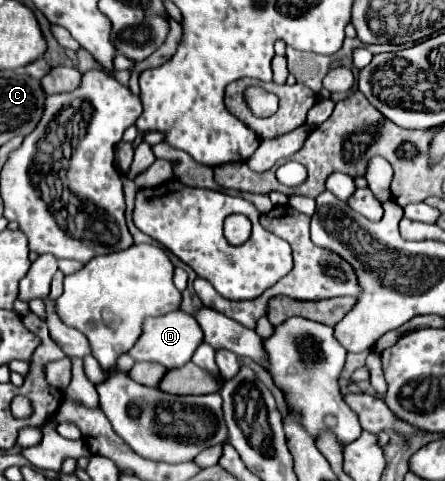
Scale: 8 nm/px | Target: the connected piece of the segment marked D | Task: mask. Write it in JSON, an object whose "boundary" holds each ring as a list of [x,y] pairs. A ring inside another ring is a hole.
{"boundary":[[[176,310],[158,318],[146,318],[142,326],[142,334],[138,342],[128,350],[128,354],[136,362],[156,362],[156,364],[162,364],[166,370],[174,370],[188,364],[192,354],[202,342],[204,342],[204,336],[198,324],[194,324],[194,318],[182,310]]]}

